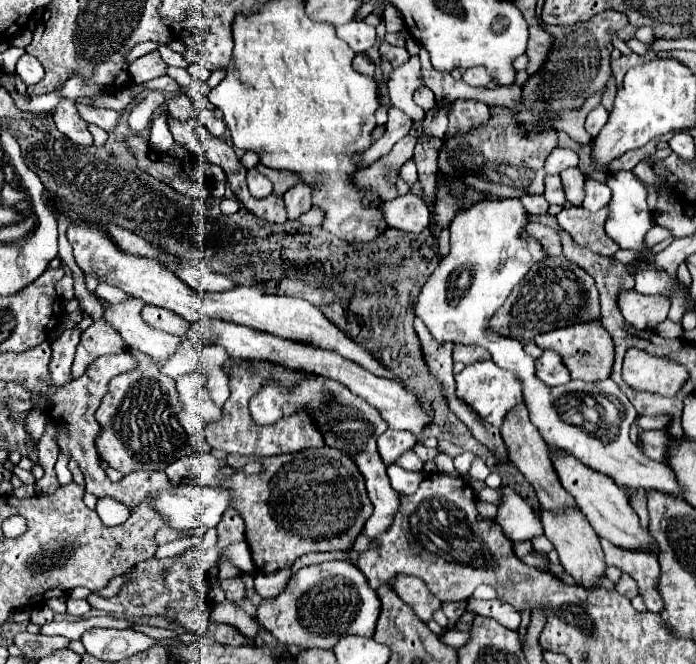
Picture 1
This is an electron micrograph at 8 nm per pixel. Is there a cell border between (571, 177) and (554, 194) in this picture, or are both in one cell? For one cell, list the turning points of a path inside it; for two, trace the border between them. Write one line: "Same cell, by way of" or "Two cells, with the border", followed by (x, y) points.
Two cells, with the border (560, 175), (567, 201)

